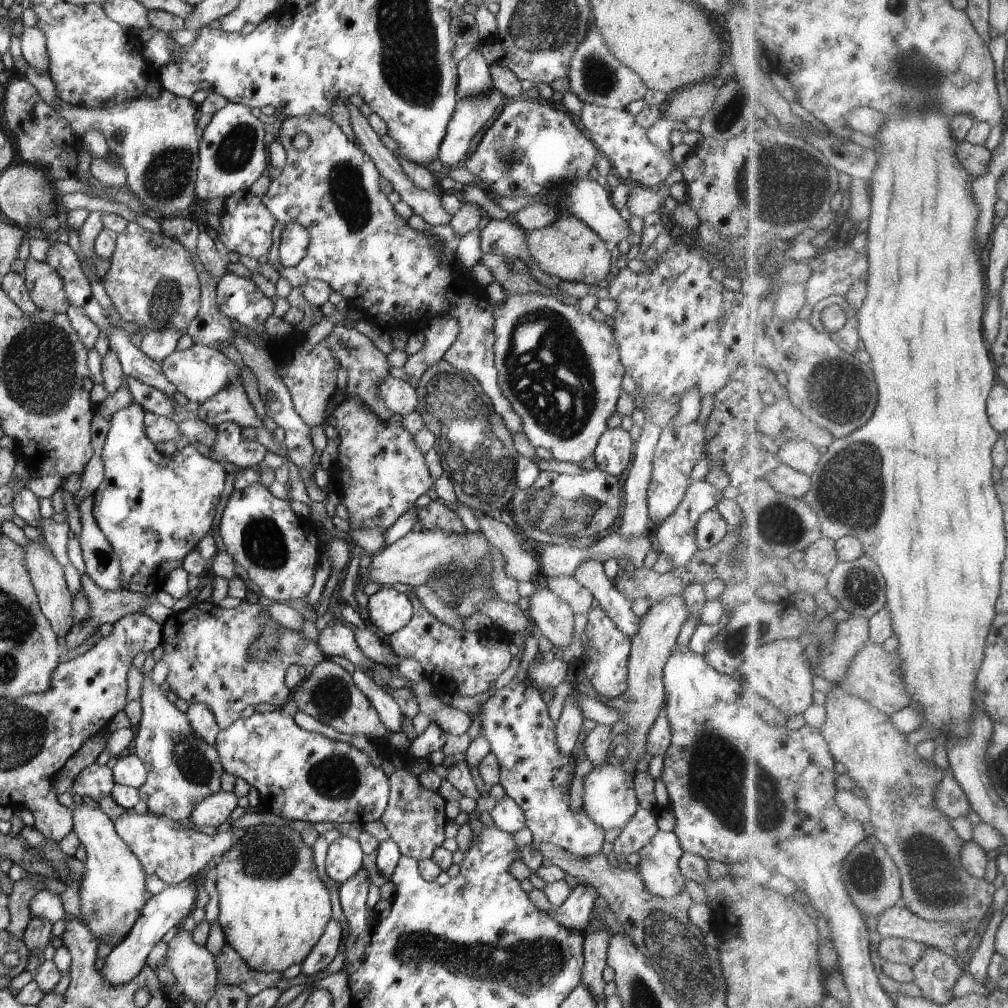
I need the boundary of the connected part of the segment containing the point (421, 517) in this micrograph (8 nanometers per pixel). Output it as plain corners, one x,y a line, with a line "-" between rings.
440,499
431,500
427,506
417,511
418,522
426,531
440,528
440,530
446,530
452,534
466,534
467,532
454,507
449,507

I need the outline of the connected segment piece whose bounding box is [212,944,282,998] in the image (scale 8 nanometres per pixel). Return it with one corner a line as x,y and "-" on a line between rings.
230,944
224,946
220,954
212,956
216,962
218,982
242,988
248,994
248,998
256,996
263,990
276,987
282,980
282,973
261,973
252,970

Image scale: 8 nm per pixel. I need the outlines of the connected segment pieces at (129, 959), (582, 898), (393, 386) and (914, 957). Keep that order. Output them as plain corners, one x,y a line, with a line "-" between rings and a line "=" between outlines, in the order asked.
190,884
188,886
170,885
159,894
153,895
144,904
138,920
136,920
130,932
124,937
124,940
119,942
105,958
105,964
99,971
104,976
104,980
108,984
122,986
122,984
128,984
130,980
136,978
140,974
140,970
144,968
148,954
160,942
162,936
170,928
179,928
193,909
196,908
196,897
198,894
194,884
=
578,883
576,888
567,893
562,906
552,908
550,916
554,918
558,924
562,924
564,928
572,928
573,930
581,930
583,932
583,929
588,926
588,923
592,918
592,910
594,909
595,901
598,897
599,894
594,886
=
386,376
378,388
378,396
382,404
401,417
416,411
418,393
408,380
=
890,937
883,938
878,949
886,961
910,964
910,966
915,967
920,962
920,958
924,958
928,948
930,948
929,944
920,941

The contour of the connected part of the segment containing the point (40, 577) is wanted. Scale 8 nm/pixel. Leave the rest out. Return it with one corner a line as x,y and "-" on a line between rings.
30,540
24,546
24,564
26,564
32,586
39,598
42,614
50,622
56,636
65,639
75,622
74,612
72,612
74,610
73,596
68,592
68,585
64,578
65,567
56,560
56,557
50,551
40,540

